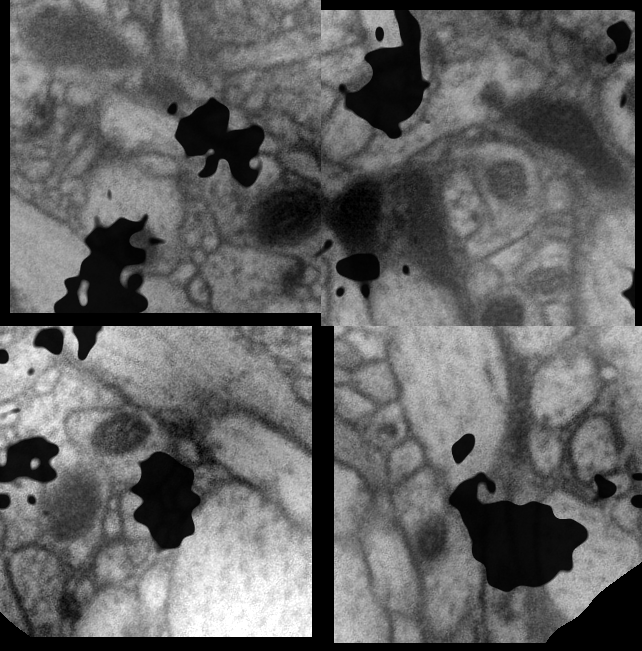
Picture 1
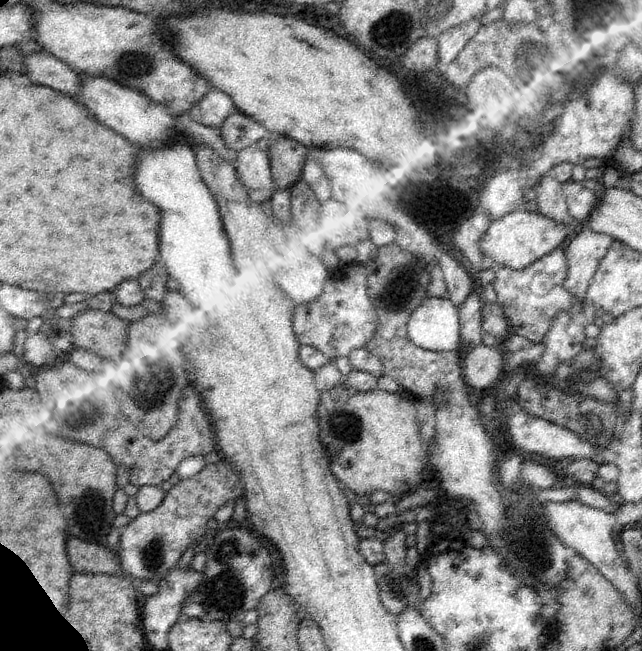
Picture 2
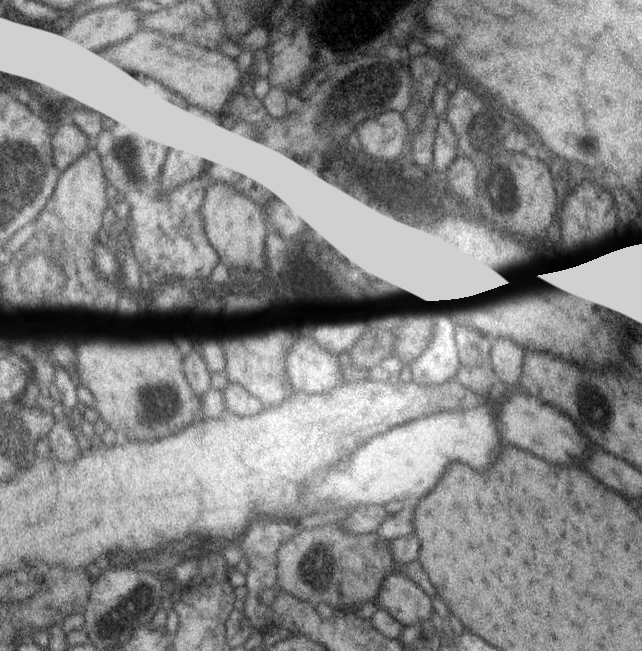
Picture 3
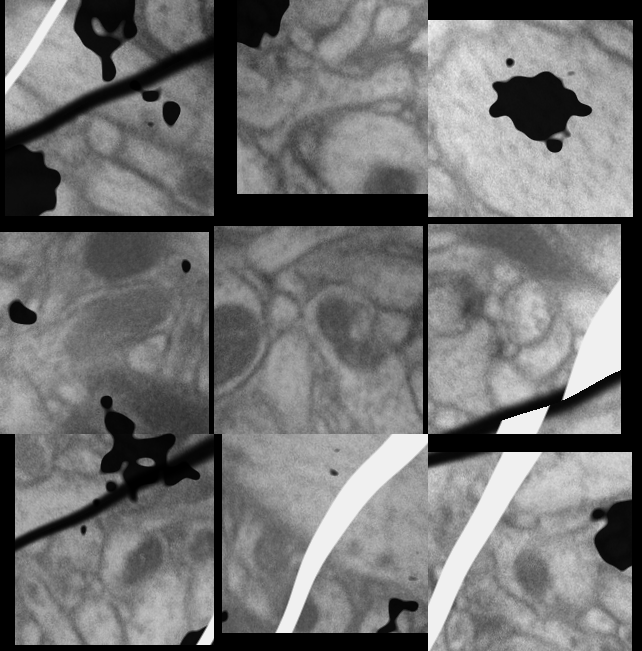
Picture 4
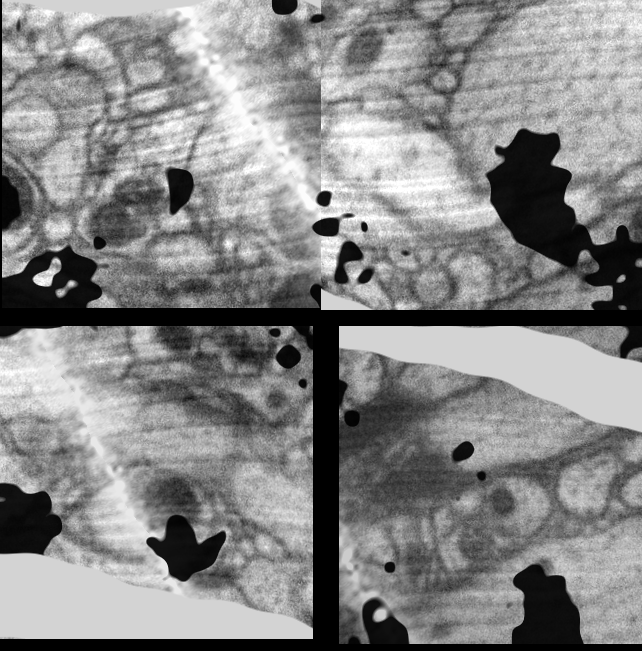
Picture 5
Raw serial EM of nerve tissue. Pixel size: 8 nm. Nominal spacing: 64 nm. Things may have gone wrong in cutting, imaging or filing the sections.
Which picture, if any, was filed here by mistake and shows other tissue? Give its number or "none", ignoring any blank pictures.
none

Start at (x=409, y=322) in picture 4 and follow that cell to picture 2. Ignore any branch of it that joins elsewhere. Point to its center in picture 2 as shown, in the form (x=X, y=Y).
(x=584, y=254)

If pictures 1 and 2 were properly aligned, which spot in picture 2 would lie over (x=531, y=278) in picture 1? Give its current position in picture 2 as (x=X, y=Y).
(x=441, y=11)

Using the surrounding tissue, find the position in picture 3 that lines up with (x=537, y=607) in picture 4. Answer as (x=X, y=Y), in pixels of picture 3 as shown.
(x=323, y=609)

